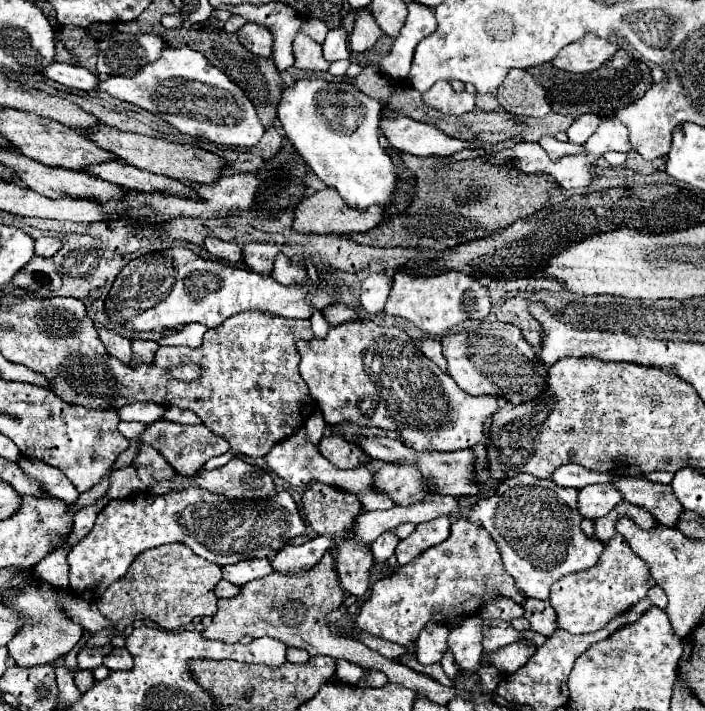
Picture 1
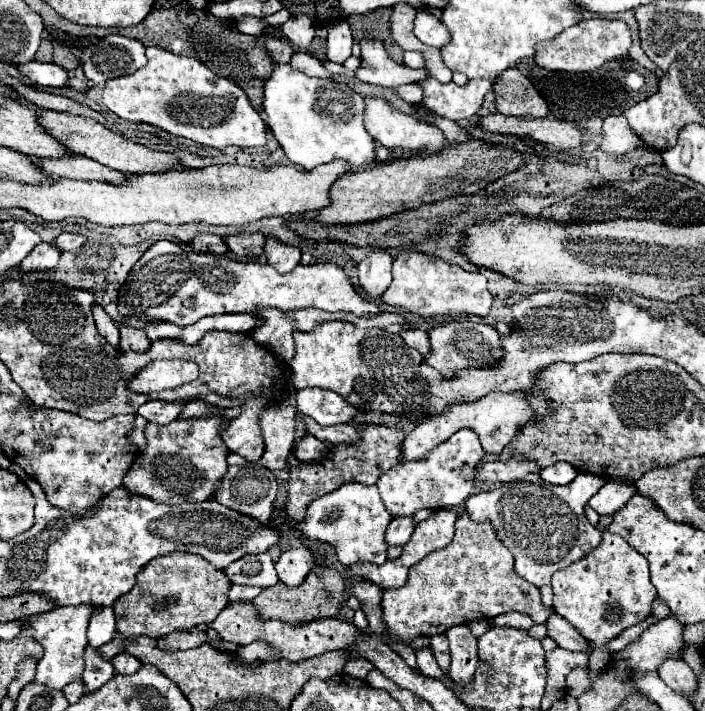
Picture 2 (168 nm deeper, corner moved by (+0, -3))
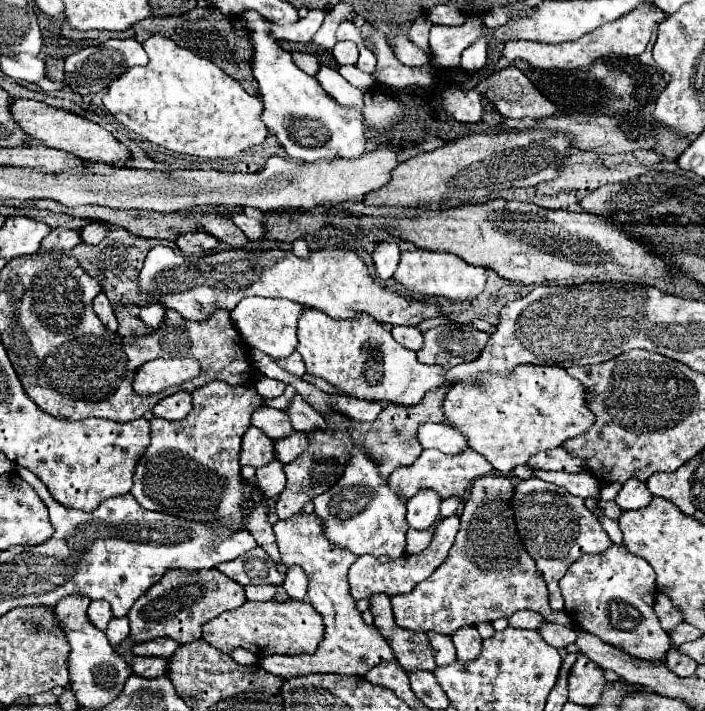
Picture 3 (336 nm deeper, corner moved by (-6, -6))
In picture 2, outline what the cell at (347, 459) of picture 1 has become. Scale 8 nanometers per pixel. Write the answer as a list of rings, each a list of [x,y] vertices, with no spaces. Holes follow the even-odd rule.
[[[306,434],[298,444],[294,444],[292,452],[294,456],[298,456],[300,462],[312,462],[312,460],[322,460],[328,452],[328,446],[322,440]]]

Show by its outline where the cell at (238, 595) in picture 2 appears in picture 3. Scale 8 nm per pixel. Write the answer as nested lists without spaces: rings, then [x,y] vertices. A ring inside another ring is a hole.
[[[248,585],[248,587],[244,587],[244,591],[246,591],[246,599],[250,599],[250,601],[270,601],[276,595],[278,587],[272,587],[272,585],[258,585],[258,587]]]

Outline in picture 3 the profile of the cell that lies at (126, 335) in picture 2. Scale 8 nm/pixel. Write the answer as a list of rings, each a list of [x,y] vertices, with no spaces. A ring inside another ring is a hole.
[[[116,305],[116,319],[118,319],[118,323],[120,323],[118,335],[122,335],[122,337],[128,337],[128,335],[142,337],[142,335],[152,333],[152,329],[148,329],[138,317],[130,315],[130,311],[128,311],[124,305]]]

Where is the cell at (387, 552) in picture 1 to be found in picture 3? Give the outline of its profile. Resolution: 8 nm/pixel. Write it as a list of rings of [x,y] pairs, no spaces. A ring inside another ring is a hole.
[[[424,491],[408,501],[406,521],[408,521],[410,529],[424,531],[436,523],[438,511],[440,511],[440,497],[432,491]]]

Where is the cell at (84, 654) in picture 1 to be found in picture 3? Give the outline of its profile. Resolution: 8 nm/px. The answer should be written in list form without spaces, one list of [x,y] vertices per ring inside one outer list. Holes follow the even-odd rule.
[[[168,569],[166,575],[132,605],[128,613],[130,643],[138,645],[158,637],[172,637],[180,643],[196,641],[202,637],[204,623],[222,615],[224,611],[240,607],[244,601],[246,601],[244,587],[236,585],[236,581],[228,579],[218,569],[200,569],[200,571]]]

